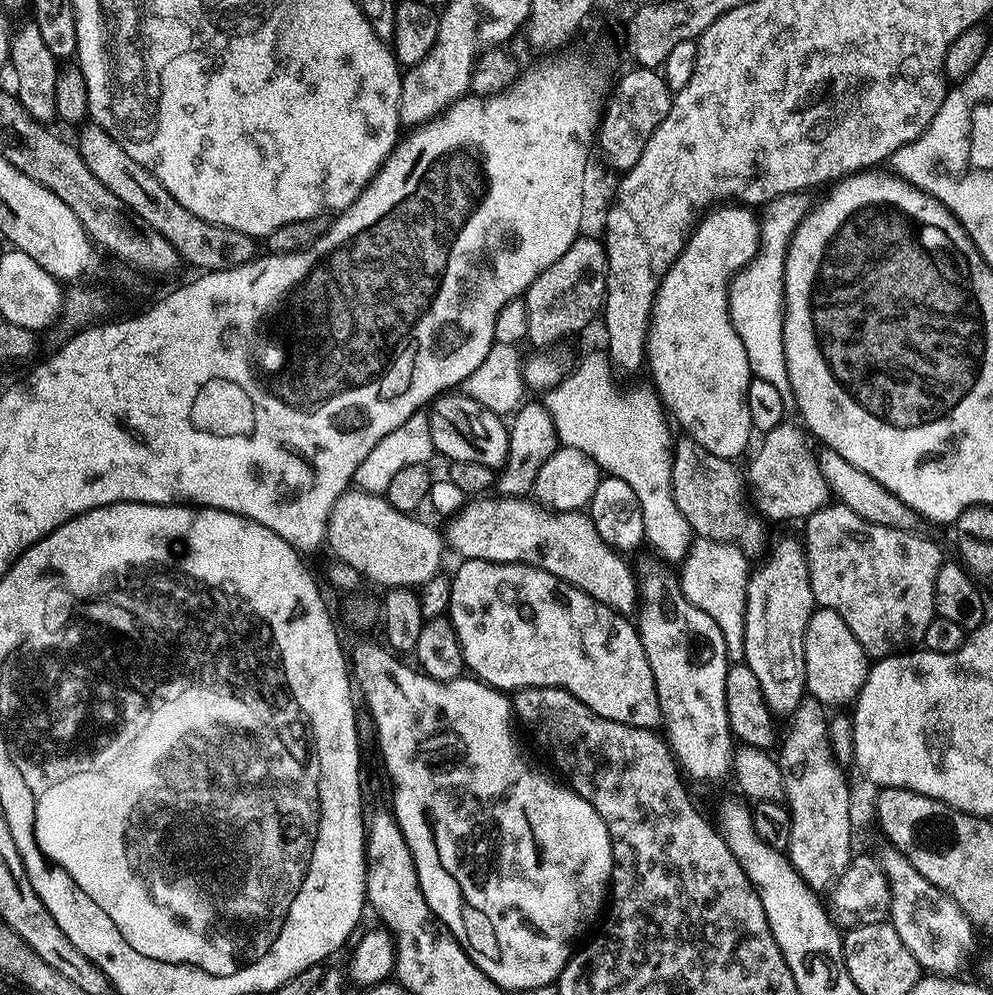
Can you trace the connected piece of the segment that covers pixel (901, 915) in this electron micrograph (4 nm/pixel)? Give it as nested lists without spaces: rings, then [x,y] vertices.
[[[895,850],[889,853],[886,871],[892,889],[890,922],[894,930],[898,930],[898,938],[906,942],[921,969],[947,978],[959,977],[972,952],[974,925],[971,918],[952,896],[918,874],[918,870],[914,870],[912,863],[902,853]]]

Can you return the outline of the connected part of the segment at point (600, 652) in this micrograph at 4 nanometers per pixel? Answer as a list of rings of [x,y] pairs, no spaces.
[[[464,560],[461,568],[457,570],[456,577],[451,577],[452,593],[449,606],[446,611],[447,619],[452,622],[452,629],[456,632],[458,642],[462,646],[465,669],[482,684],[490,688],[501,690],[519,690],[522,688],[565,688],[574,698],[581,700],[594,714],[602,718],[610,718],[614,722],[629,724],[635,728],[655,729],[661,723],[660,703],[656,693],[656,679],[650,670],[650,662],[646,658],[646,650],[640,641],[637,625],[629,617],[620,615],[613,608],[607,608],[602,602],[590,598],[582,590],[578,590],[572,584],[559,580],[554,574],[550,574],[541,568],[535,568],[529,564],[499,564],[489,560]]]

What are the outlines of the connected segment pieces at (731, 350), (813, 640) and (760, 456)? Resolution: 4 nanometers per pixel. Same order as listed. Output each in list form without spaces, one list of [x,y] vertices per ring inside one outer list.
[[[738,207],[705,211],[691,229],[683,252],[676,257],[656,292],[652,323],[648,326],[646,353],[647,371],[652,371],[655,391],[667,411],[676,415],[677,422],[684,427],[683,431],[703,448],[730,461],[735,461],[736,456],[743,454],[748,439],[754,436],[754,429],[746,402],[750,373],[742,339],[731,322],[729,285],[733,277],[756,256],[760,248],[761,228],[761,221],[757,213],[756,216],[752,213],[755,211],[751,207]]]
[[[817,607],[813,611],[804,635],[804,661],[806,662],[806,688],[810,696],[824,706],[855,701],[868,677],[870,657],[850,626],[842,622],[842,614],[829,608]]]
[[[791,422],[780,424],[774,430],[763,433],[760,449],[756,452],[756,457],[748,464],[748,472],[746,468],[746,484],[751,490],[752,496],[756,499],[755,511],[761,512],[764,516],[769,516],[772,520],[790,520],[794,516],[807,518],[813,516],[820,508],[825,507],[829,503],[830,493],[828,491],[828,483],[820,470],[817,457],[808,450],[804,445],[805,433],[795,428]]]

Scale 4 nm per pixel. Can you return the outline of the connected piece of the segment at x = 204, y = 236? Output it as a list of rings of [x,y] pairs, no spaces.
[[[93,123],[86,127],[88,128],[83,130],[80,140],[78,139],[78,147],[81,158],[94,178],[98,178],[98,182],[102,182],[102,186],[106,186],[110,194],[118,194],[129,213],[135,214],[149,228],[158,230],[158,234],[162,234],[166,242],[173,244],[185,265],[193,264],[200,268],[196,270],[201,273],[221,272],[238,268],[256,258],[258,249],[255,237],[233,228],[224,228],[221,224],[206,222],[198,218],[198,214],[190,214],[190,210],[179,204],[170,190],[166,190],[166,186],[162,186],[162,182],[158,182],[158,178],[154,178],[154,174],[146,170],[146,166],[134,162],[134,158],[130,158],[130,154],[126,154],[126,150],[122,150],[122,146],[118,146],[118,142],[114,142],[114,138],[106,134],[106,130]]]

